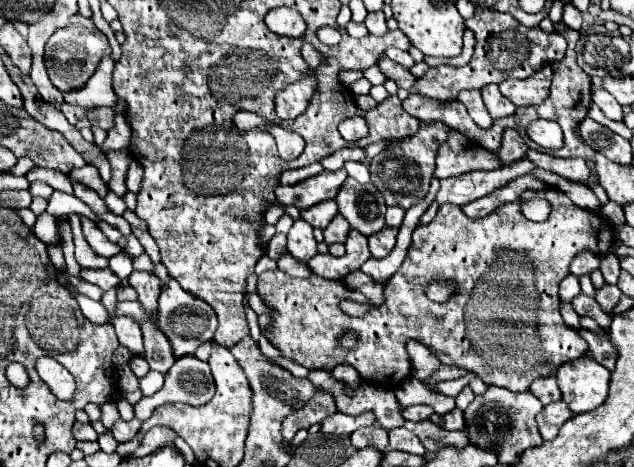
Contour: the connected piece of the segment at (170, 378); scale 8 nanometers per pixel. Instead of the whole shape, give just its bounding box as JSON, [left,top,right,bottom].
[134,356,214,420]

